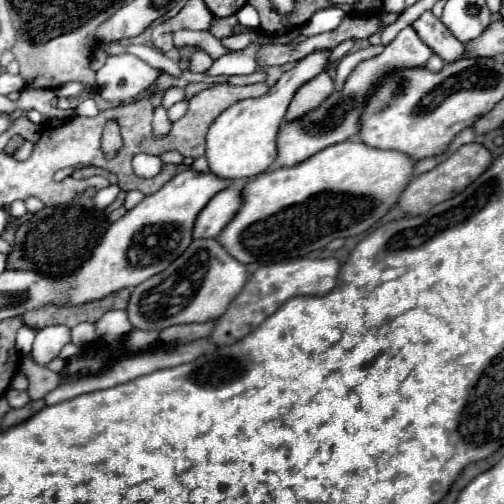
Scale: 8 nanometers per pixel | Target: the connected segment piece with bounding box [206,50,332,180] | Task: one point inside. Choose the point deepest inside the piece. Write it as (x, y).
(241, 143)

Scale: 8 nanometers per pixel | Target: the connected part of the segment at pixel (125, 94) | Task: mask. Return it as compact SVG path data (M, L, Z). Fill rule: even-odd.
M116 54L110 56L96 72L98 94L112 104L132 102L138 94L148 90L160 74L160 70L152 68L134 54Z

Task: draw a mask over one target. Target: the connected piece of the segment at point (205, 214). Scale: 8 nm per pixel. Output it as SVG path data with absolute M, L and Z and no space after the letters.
M226 188L216 194L196 216L192 238L216 238L240 208L240 190Z

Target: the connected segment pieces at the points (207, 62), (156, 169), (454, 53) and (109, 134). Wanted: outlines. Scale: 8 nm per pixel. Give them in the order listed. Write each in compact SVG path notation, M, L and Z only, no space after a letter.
M196 48L196 52L192 54L192 58L188 60L190 62L190 70L192 72L208 72L210 70L210 66L212 66L212 58L204 52L204 50L200 50L200 48Z
M138 154L132 160L132 166L140 178L154 178L164 170L164 162L158 156L150 156L150 154Z
M424 12L412 26L420 34L422 42L428 44L444 62L456 62L464 58L464 44L458 42L432 12Z
M108 120L102 132L102 152L108 160L112 160L122 150L122 136L120 126L116 120Z

